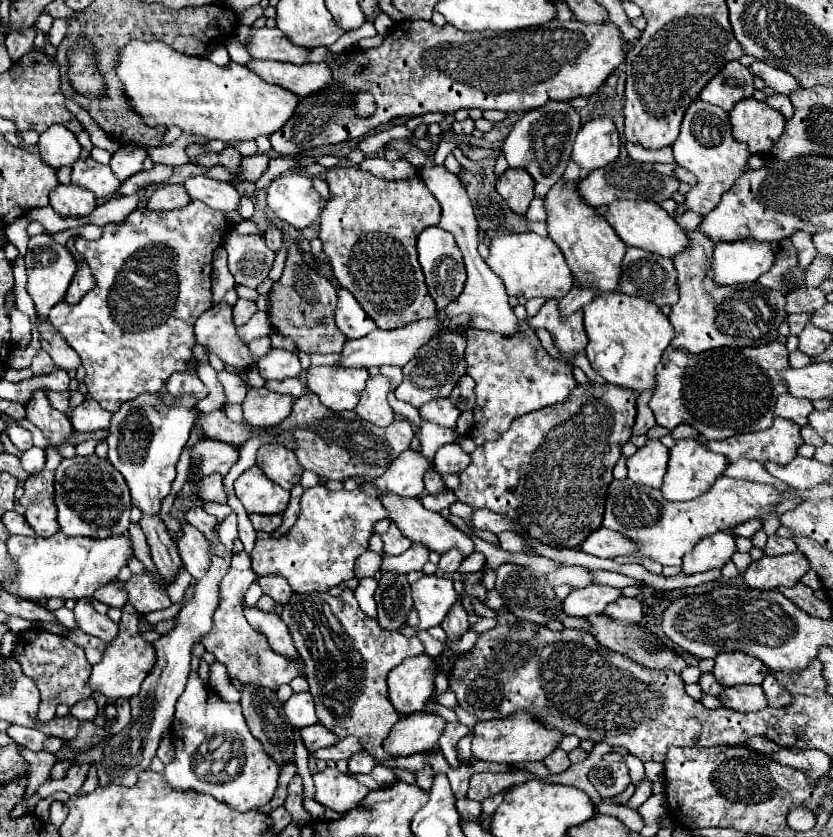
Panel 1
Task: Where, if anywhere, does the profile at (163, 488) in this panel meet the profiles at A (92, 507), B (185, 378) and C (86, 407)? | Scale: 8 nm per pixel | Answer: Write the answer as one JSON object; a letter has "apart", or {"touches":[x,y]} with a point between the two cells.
{"A":{"touches":[123,478]},"B":{"touches":[182,393]},"C":{"touches":[109,421]}}

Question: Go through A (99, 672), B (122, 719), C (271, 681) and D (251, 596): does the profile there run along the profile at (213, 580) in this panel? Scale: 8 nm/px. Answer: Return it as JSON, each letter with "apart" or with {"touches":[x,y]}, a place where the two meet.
{"A":{"touches":[148,671]},"B":{"touches":[129,721]},"C":{"touches":[219,598]},"D":"apart"}

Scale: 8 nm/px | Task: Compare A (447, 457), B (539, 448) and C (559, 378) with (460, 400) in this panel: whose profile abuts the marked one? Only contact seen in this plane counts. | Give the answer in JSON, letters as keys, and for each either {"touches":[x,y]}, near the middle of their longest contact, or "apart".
{"A":"apart","B":"apart","C":{"touches":[474,387]}}

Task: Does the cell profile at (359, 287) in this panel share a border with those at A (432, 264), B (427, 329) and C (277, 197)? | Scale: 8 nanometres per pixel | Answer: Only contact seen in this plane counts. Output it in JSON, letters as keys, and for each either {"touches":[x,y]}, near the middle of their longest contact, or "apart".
{"A":{"touches":[421,267]},"B":{"touches":[406,324]},"C":{"touches":[320,212]}}

